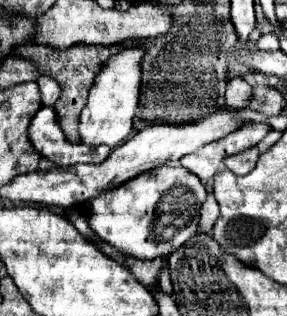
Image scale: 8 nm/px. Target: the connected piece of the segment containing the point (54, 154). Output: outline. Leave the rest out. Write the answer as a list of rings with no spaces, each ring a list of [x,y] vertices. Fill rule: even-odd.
[[[42,108],[34,116],[28,134],[34,148],[58,166],[70,166],[70,164],[83,163],[83,161],[86,161],[86,164],[100,164],[108,158],[111,150],[106,145],[88,146],[68,142],[60,128],[54,108]],[[95,154],[104,154],[104,156],[95,156]]]

